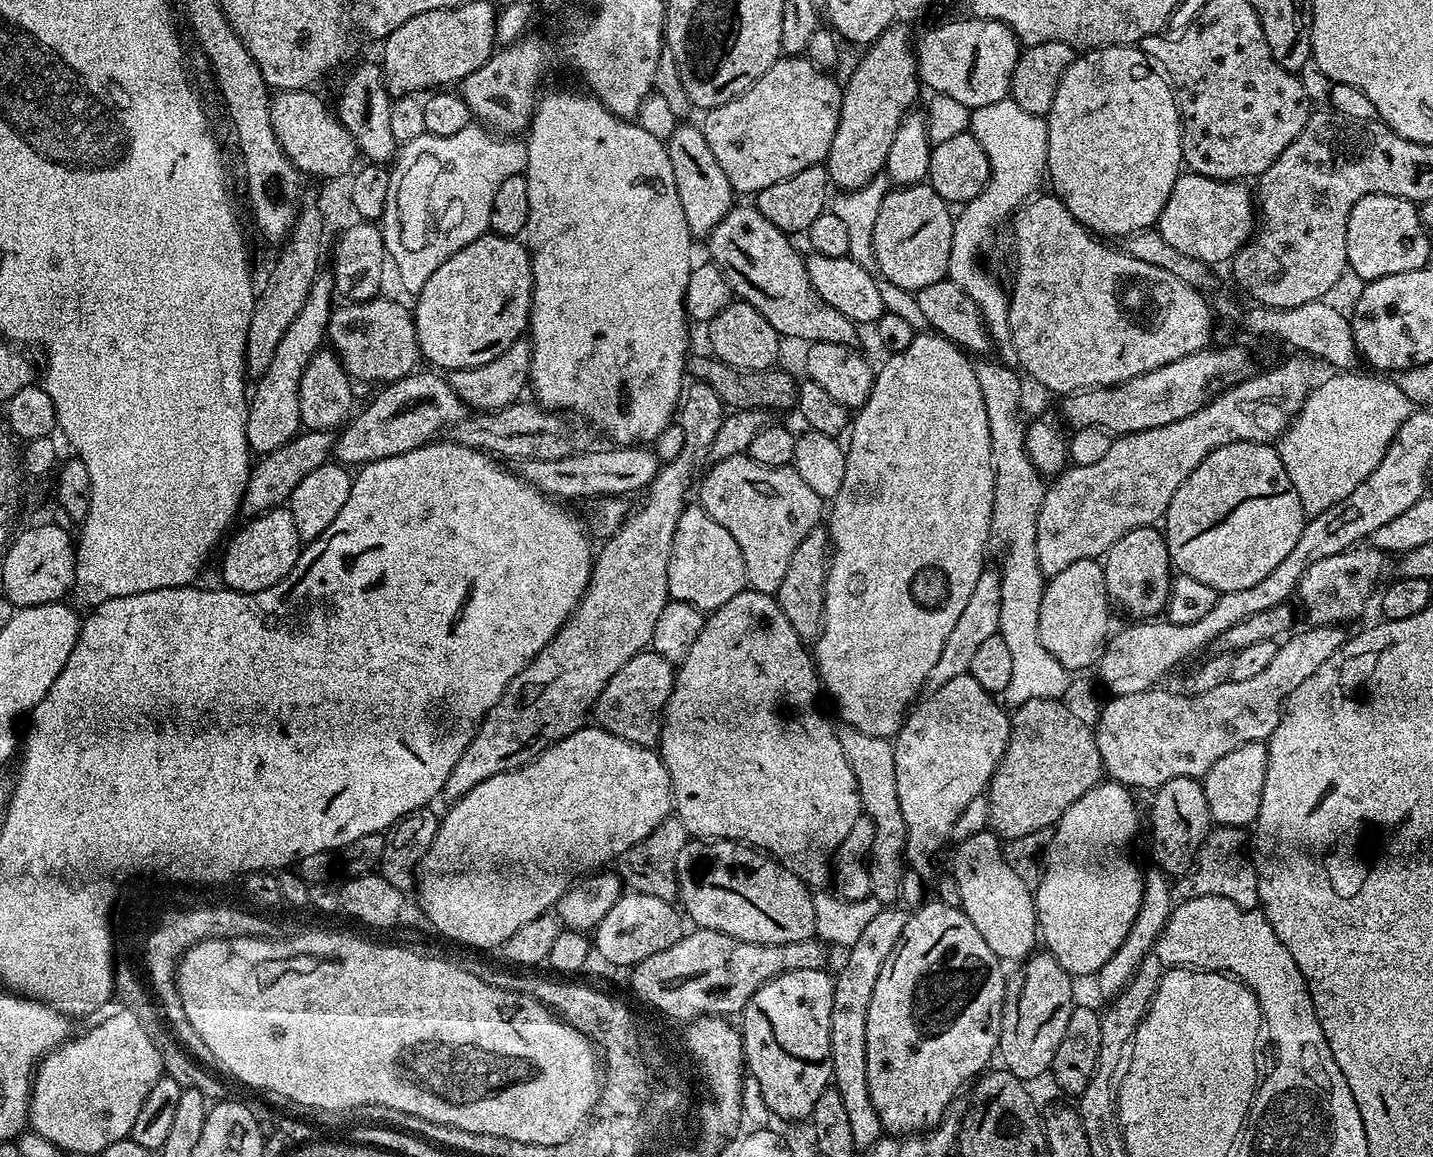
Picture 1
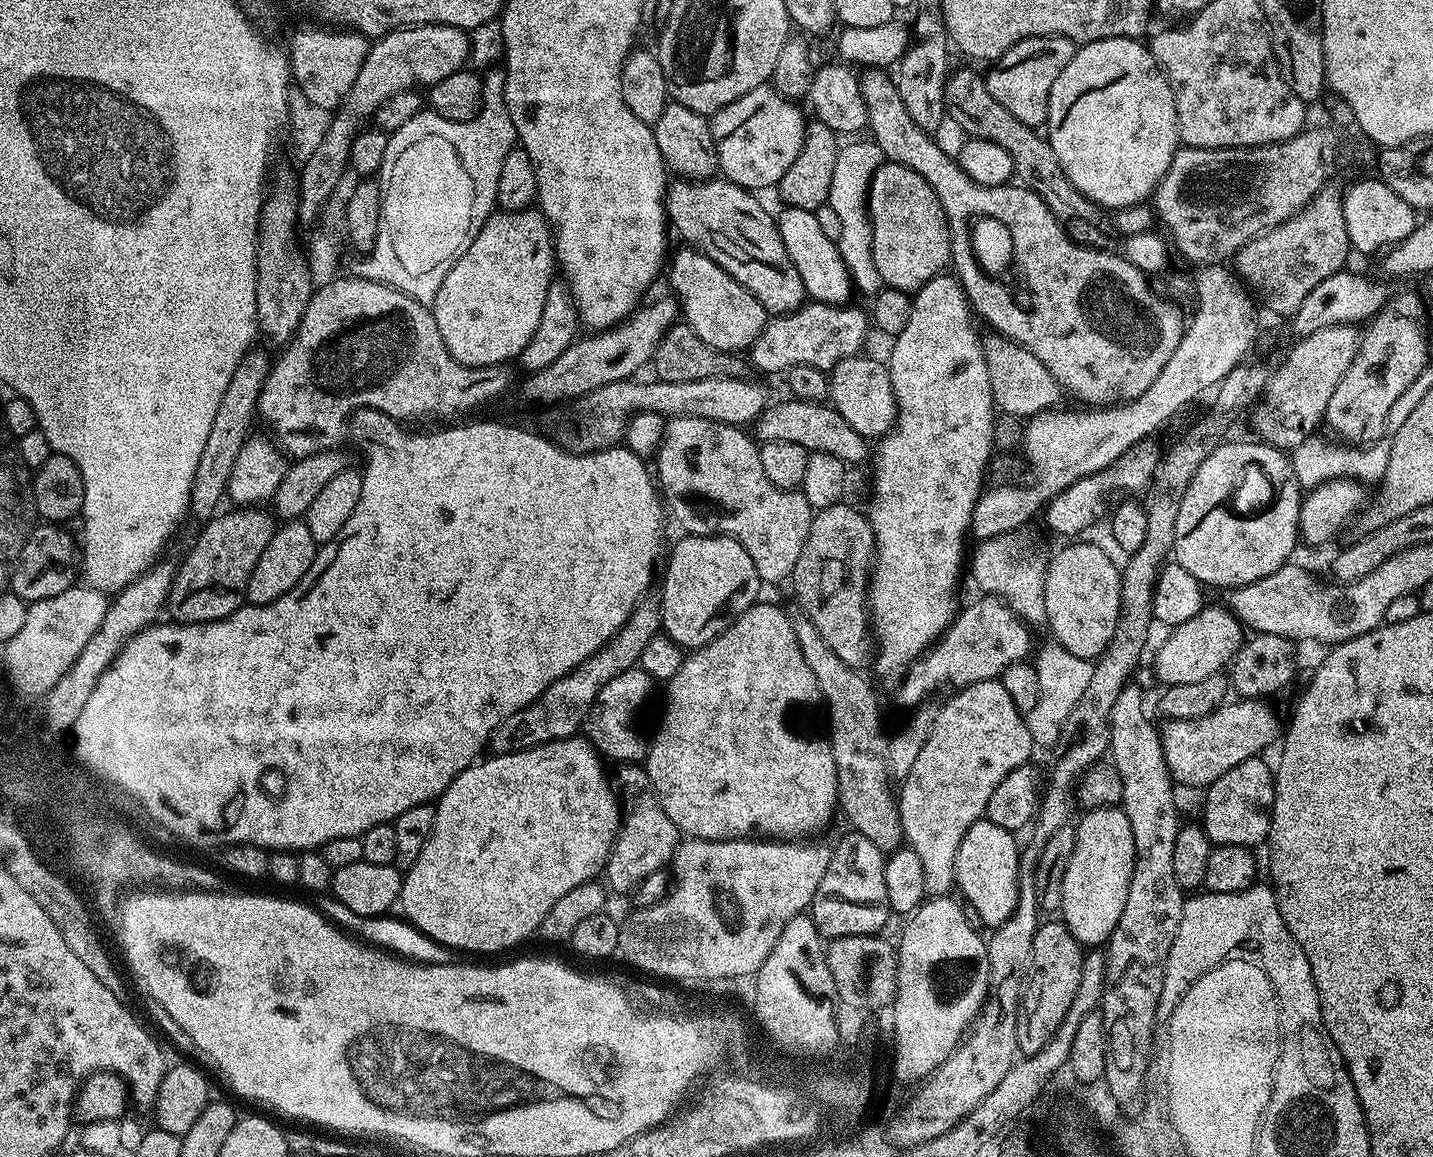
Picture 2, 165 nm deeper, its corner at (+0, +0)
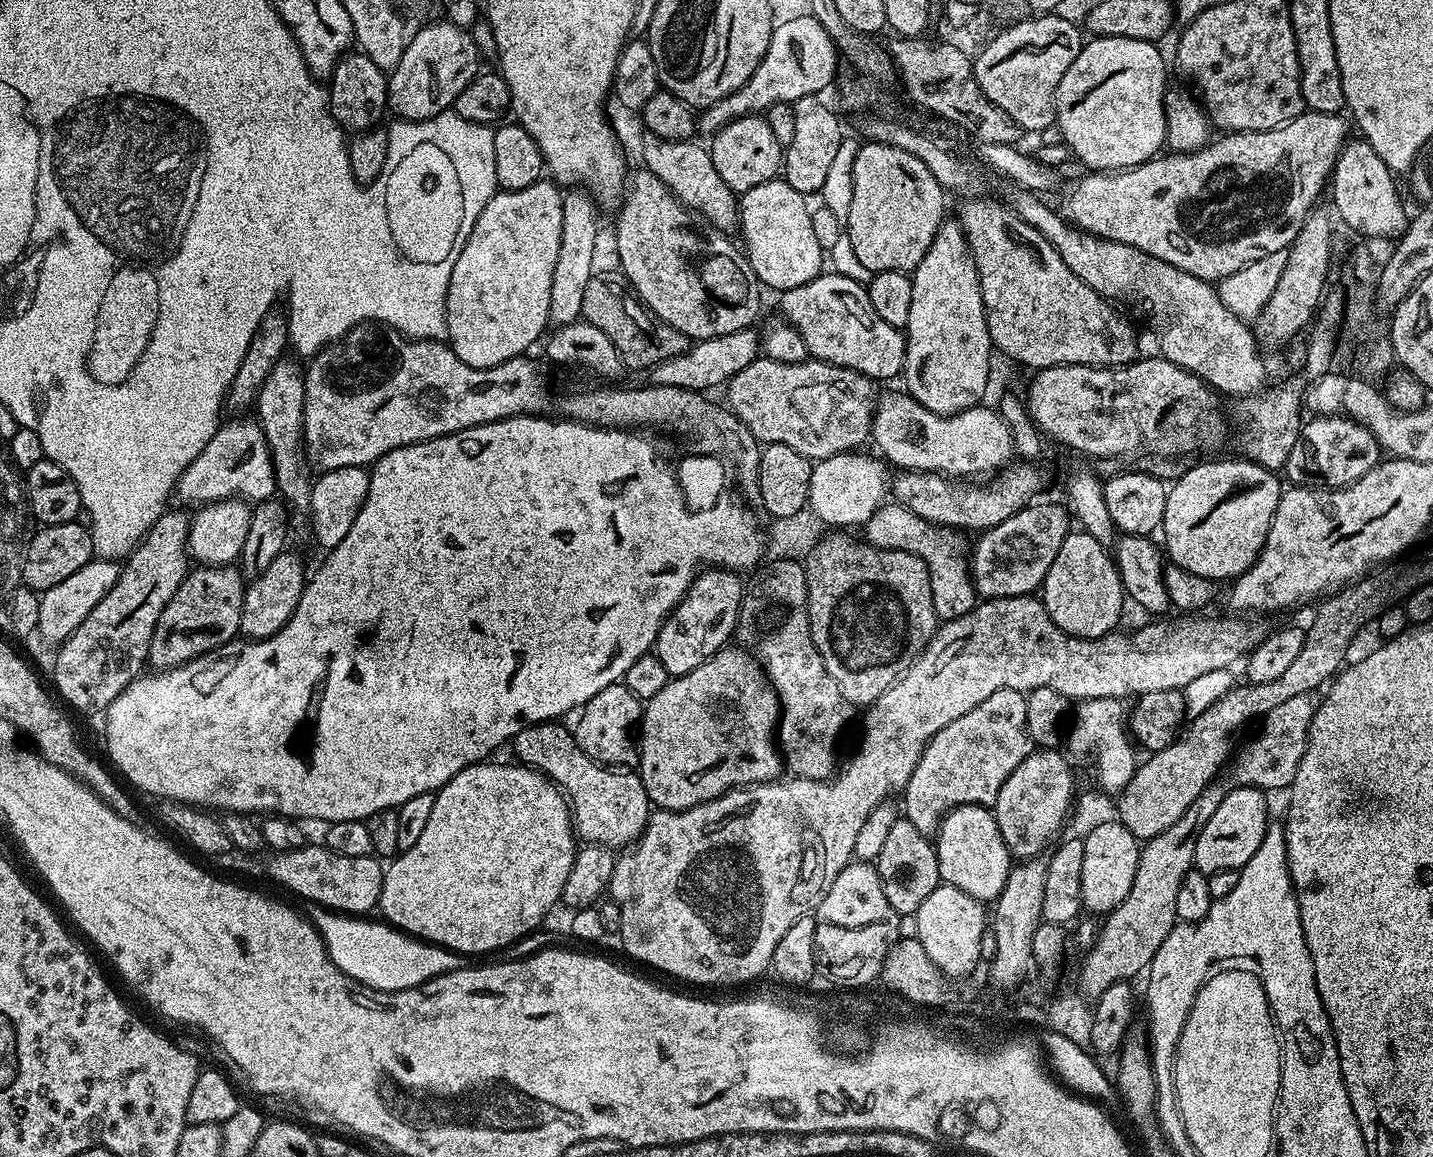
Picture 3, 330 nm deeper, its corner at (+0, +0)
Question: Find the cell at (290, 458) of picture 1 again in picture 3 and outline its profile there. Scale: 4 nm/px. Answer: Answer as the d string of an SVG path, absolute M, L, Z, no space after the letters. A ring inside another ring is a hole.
M233 565L198 566L191 569L154 626L147 663L153 669L177 668L194 657L204 656L239 635L244 612L246 580Z

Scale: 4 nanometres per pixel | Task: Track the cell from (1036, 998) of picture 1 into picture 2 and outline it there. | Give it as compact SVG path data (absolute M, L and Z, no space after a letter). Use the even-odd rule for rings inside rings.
M1045 919L1036 929L1028 975L1020 994L1018 1009L1018 1049L1024 1056L1033 1056L1042 1050L1058 1026L1062 1026L1062 1018L1066 1018L1066 1010L1070 1010L1070 1002L1074 1002L1078 982L1082 978L1085 955L1085 949L1059 919Z

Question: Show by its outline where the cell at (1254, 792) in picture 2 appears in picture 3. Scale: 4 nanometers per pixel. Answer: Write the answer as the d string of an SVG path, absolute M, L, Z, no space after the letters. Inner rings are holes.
M1232 787L1222 798L1218 810L1202 826L1202 830L1196 839L1194 846L1194 868L1195 871L1205 874L1230 870L1231 872L1242 869L1254 854L1258 854L1258 846L1268 833L1270 817L1268 817L1269 797L1261 792L1259 788Z

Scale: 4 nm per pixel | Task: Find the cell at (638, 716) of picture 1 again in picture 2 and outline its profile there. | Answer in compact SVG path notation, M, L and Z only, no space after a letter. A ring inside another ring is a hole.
M638 666L618 674L618 678L610 678L610 682L602 686L586 724L587 739L592 741L592 745L596 747L601 757L609 761L610 759L624 760L620 762L640 762L647 757L649 741L646 739L646 732L644 736L644 711L652 700L652 688L654 688L654 682Z

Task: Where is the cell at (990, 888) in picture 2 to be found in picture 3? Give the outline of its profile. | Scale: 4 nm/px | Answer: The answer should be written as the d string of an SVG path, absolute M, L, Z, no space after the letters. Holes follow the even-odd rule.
M963 804L951 808L934 837L941 881L981 902L995 902L1006 886L1014 858L998 830L995 815L985 805Z

